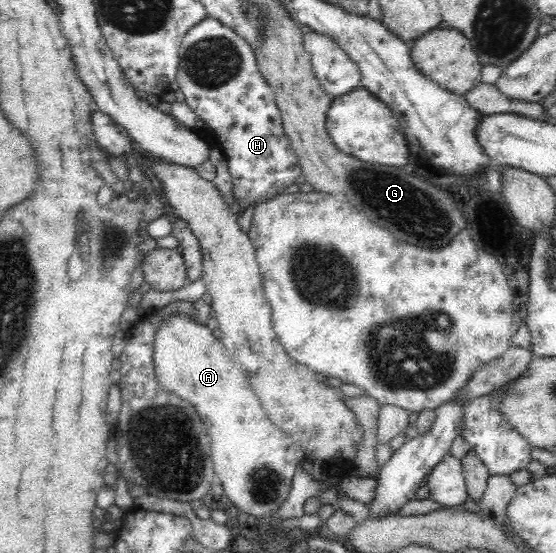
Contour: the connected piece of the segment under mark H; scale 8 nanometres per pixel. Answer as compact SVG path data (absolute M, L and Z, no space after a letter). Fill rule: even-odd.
M205 16L201 22L189 28L178 54L179 92L195 112L197 120L203 120L205 128L211 130L214 145L226 156L231 175L231 197L235 199L239 211L242 213L249 206L257 206L278 197L295 186L295 181L302 175L302 168L284 131L274 92L259 72L252 46L223 22Z

